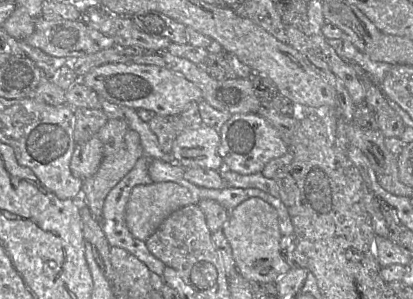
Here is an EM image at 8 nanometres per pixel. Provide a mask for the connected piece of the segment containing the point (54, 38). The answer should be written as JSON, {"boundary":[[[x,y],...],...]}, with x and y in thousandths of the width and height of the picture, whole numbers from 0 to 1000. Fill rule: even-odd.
{"boundary":[[[102,54],[85,74],[82,107],[61,134],[73,154],[131,191],[182,197],[278,154],[276,134],[194,67],[111,67]]]}

